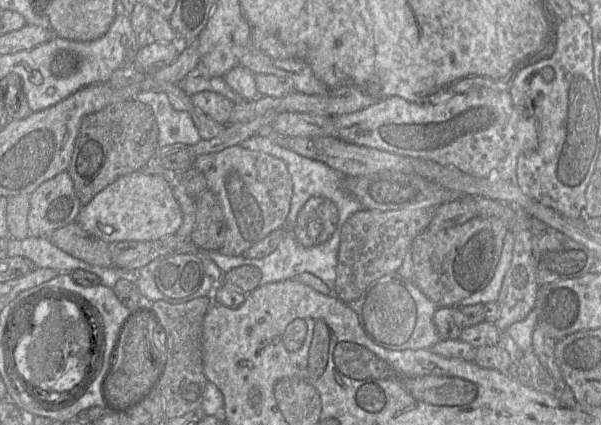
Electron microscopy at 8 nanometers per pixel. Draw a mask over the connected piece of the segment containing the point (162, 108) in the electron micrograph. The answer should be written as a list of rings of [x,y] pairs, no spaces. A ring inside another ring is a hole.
[[[141,91],[135,99],[148,105],[154,113],[159,129],[158,148],[174,143],[193,145],[201,140],[190,113],[174,109],[165,92]]]

